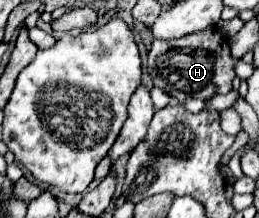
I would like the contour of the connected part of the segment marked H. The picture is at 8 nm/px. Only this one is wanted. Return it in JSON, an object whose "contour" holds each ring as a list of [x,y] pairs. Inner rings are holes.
{"contour":[[[206,27],[178,39],[154,39],[148,53],[148,71],[154,85],[168,91],[178,101],[184,101],[186,97],[206,99],[216,93],[232,91],[236,63],[238,59],[232,57],[228,39],[216,27]]]}

